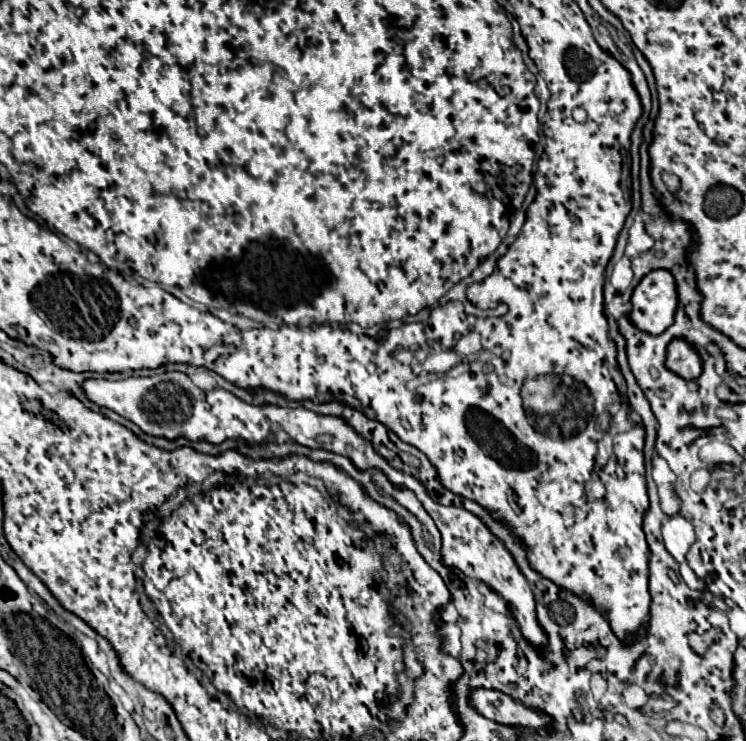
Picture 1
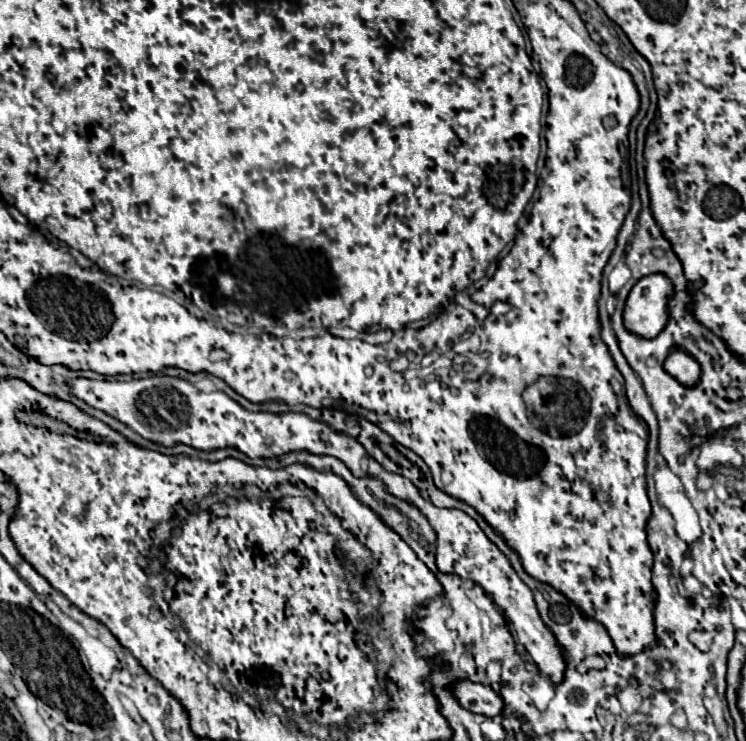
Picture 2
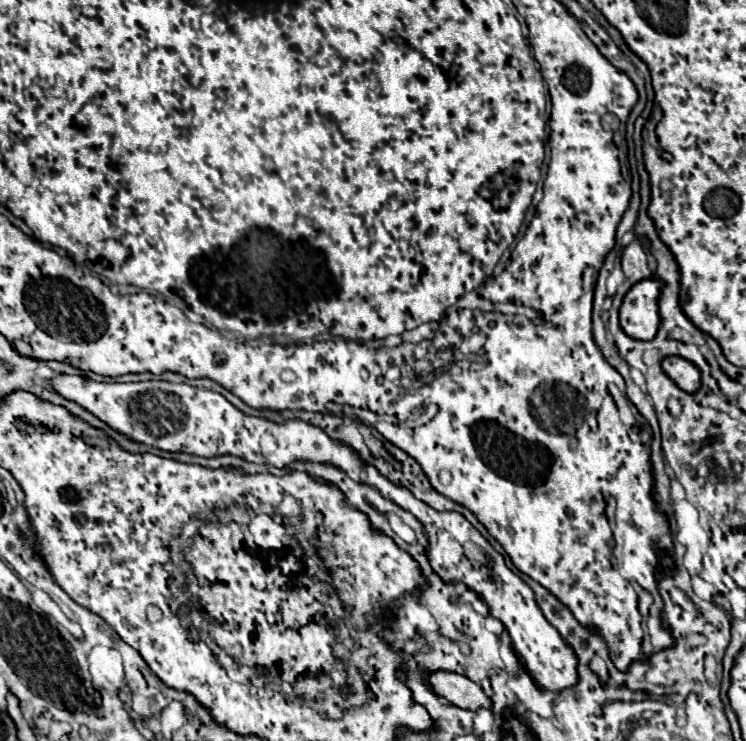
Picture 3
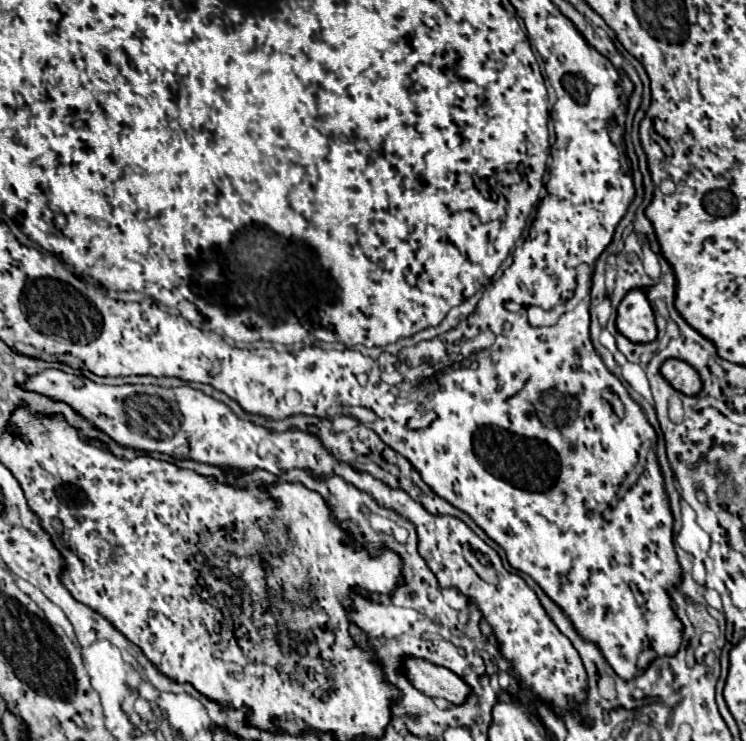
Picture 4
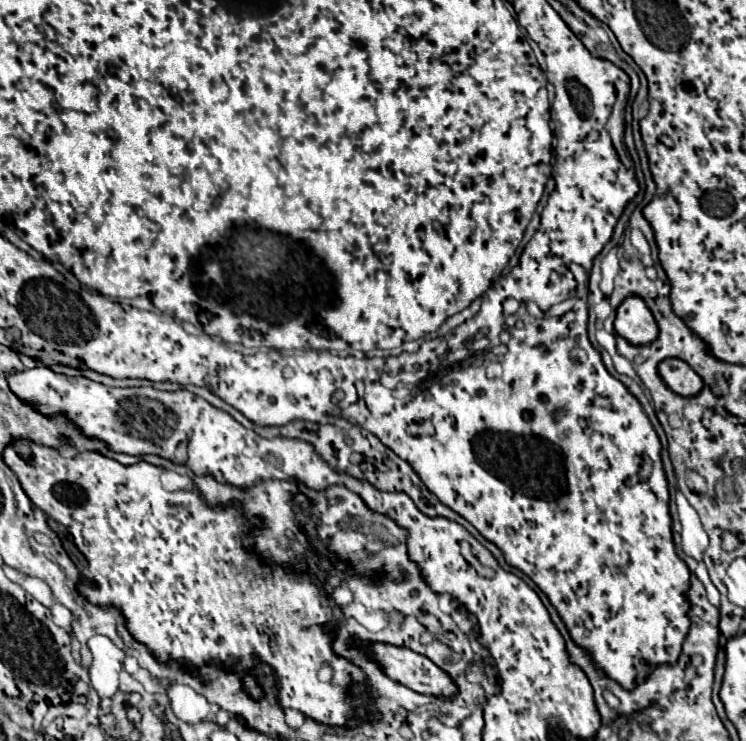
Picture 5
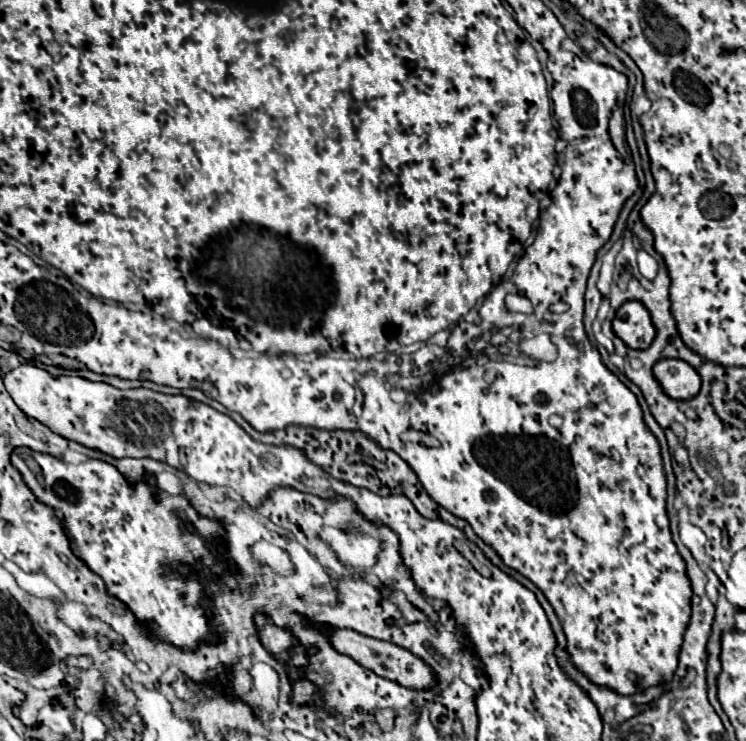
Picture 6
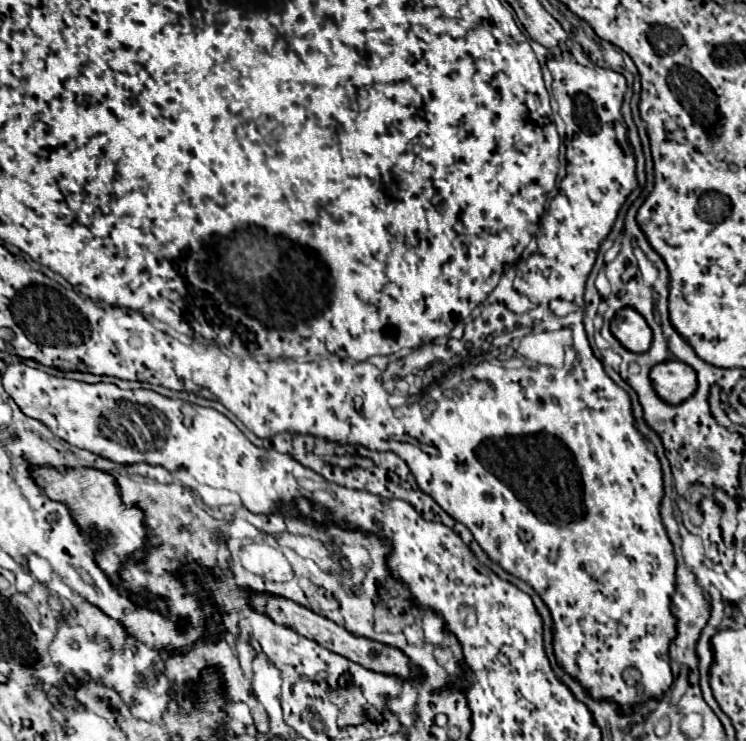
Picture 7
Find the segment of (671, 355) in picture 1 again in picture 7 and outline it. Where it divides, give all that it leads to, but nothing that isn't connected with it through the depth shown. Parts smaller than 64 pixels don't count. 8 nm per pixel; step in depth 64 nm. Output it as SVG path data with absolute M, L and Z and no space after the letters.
M666 360L656 364L656 368L652 368L650 372L650 380L656 394L670 404L688 400L698 388L696 372L692 370L692 366L680 360Z

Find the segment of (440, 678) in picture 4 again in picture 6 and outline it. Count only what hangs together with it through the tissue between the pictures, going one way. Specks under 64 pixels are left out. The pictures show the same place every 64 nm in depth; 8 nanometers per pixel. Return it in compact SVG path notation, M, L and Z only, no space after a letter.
M336 630L336 632L330 634L330 638L332 638L332 644L334 644L334 648L338 652L348 654L356 662L360 662L362 666L376 672L378 676L394 680L400 686L420 690L420 688L432 688L432 684L436 684L436 680L432 680L432 668L428 668L428 664L424 664L424 660L420 660L416 654L408 652L406 648L400 648L400 646L396 646L392 642L362 636L358 632L354 632L354 630Z

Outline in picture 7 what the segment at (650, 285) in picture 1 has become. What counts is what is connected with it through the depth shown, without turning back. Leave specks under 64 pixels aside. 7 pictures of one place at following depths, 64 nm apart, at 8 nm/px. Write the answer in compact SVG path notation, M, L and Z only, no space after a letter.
M622 308L616 312L610 330L630 352L646 352L652 344L652 330L644 316L640 316L634 308Z

